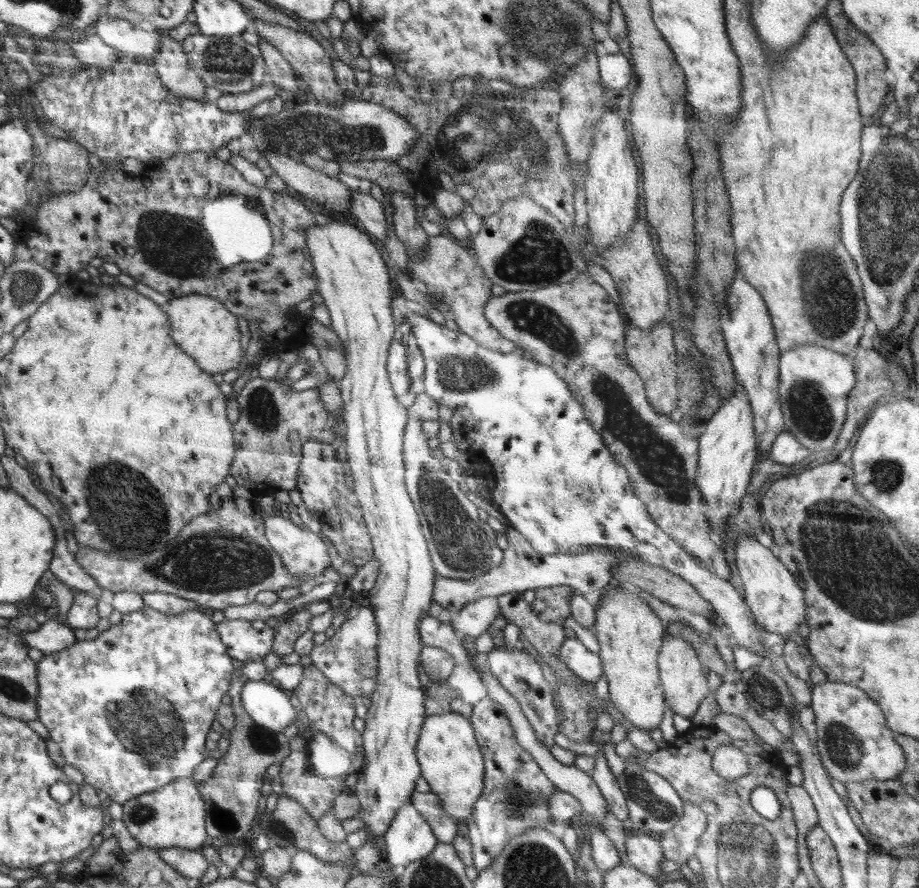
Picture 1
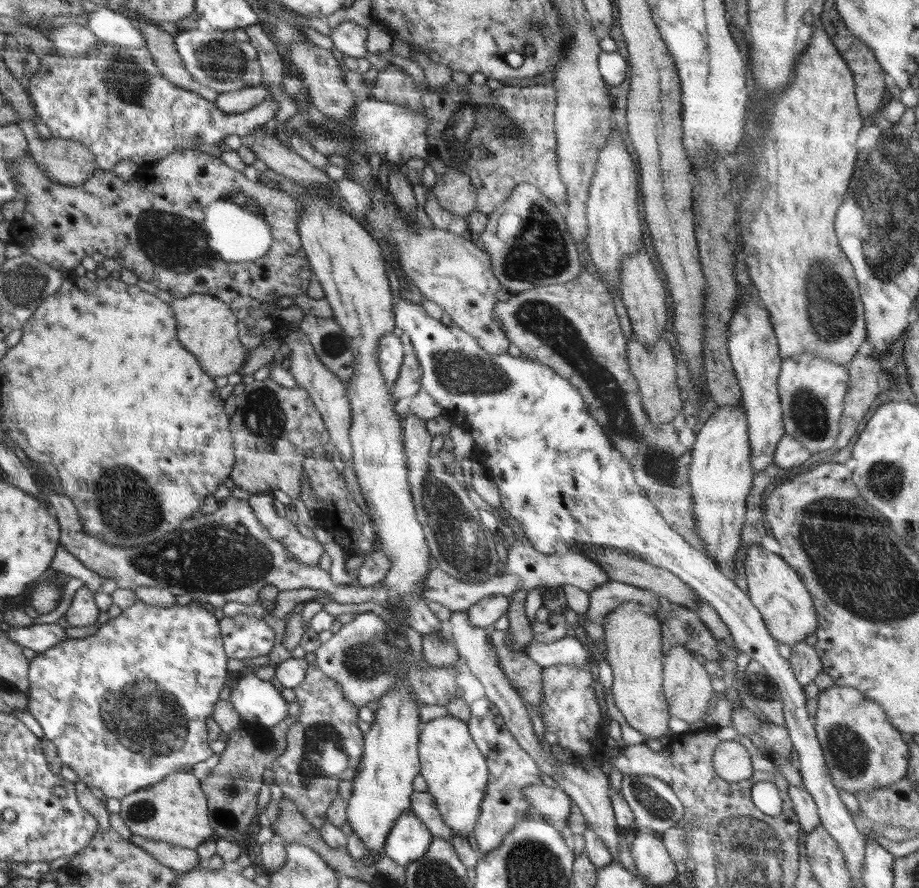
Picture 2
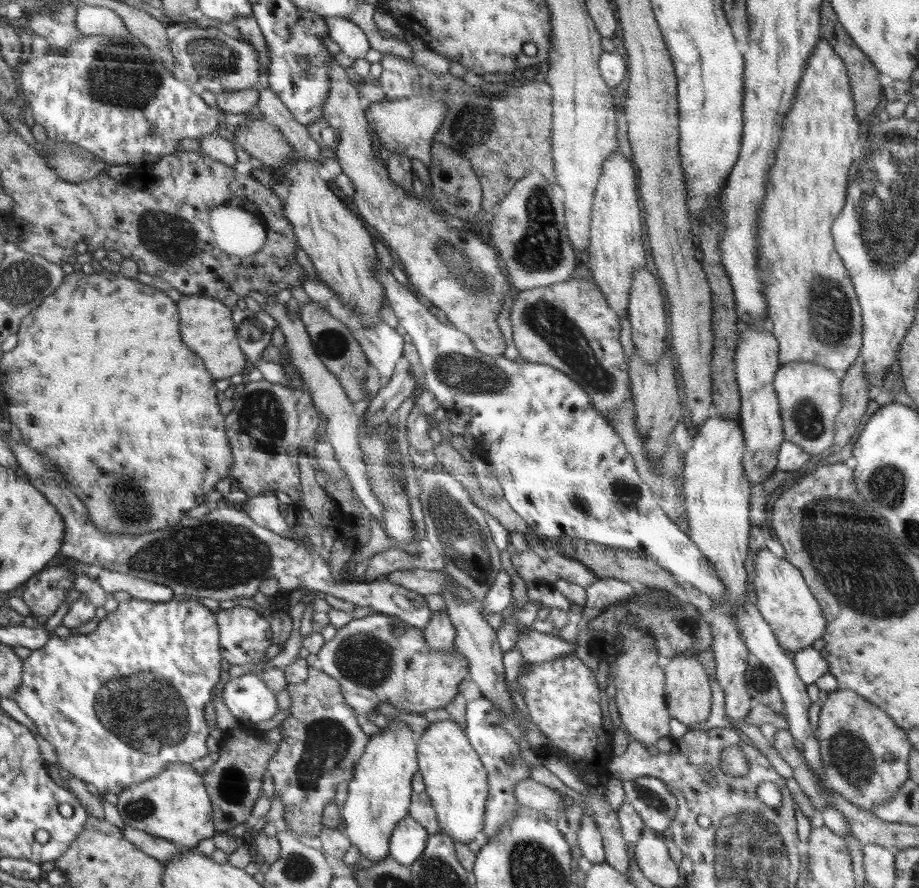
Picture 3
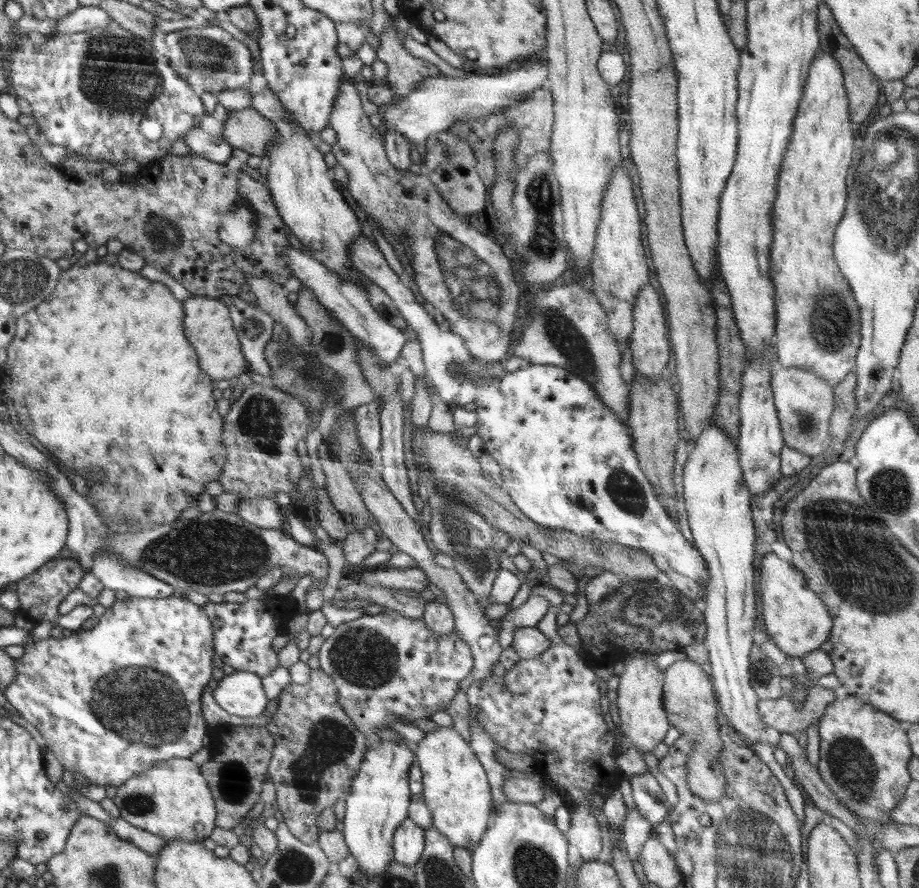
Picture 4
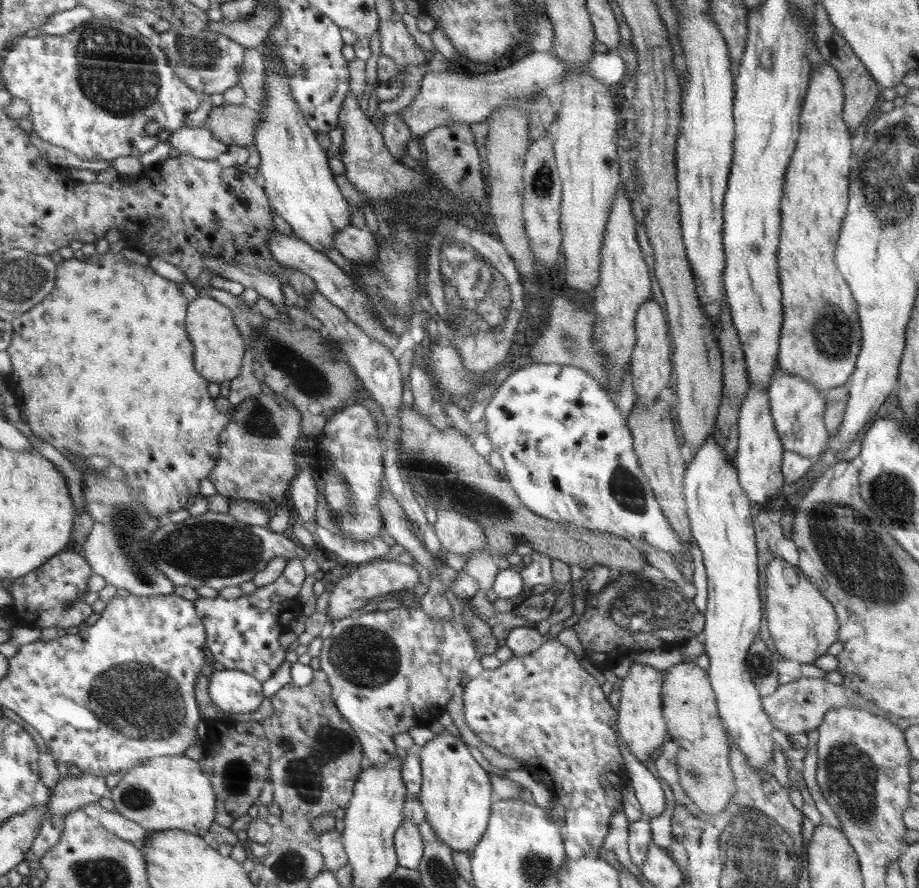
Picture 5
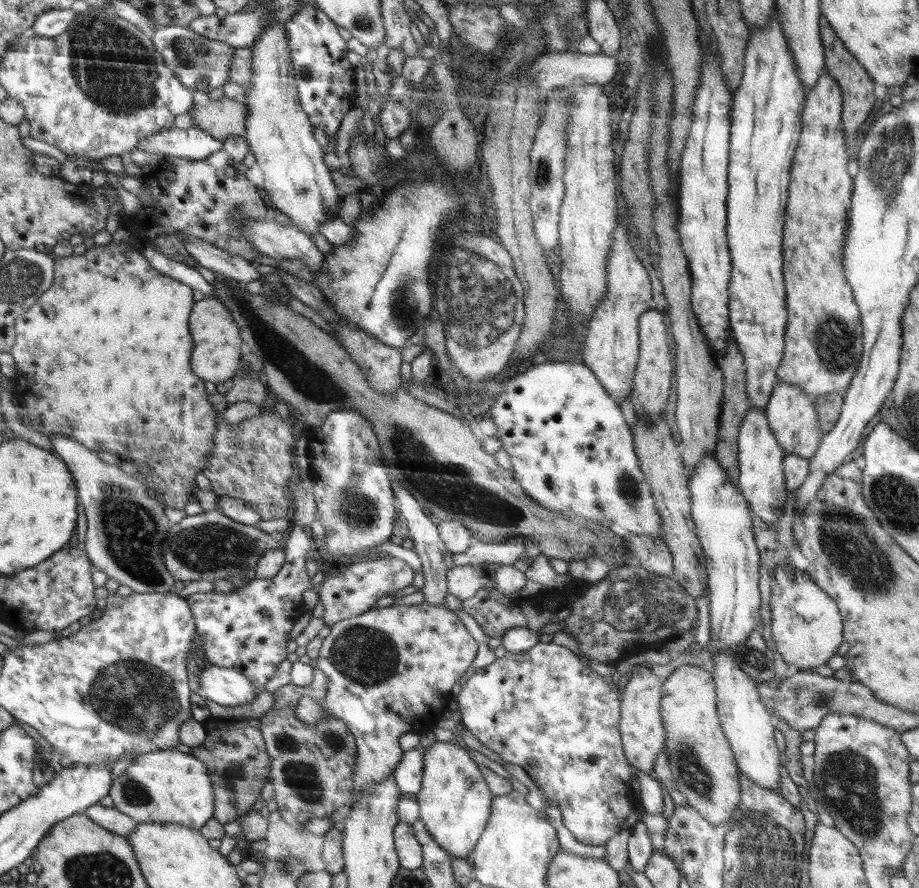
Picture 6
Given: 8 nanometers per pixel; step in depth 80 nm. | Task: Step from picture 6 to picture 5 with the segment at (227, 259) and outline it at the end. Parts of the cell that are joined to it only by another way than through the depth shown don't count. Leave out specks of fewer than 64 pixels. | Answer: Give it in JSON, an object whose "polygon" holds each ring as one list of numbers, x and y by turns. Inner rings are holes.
{"polygon":[[206,256,208,268,220,273,222,277,238,282,245,288,255,288,258,298,265,298,270,301,279,316,286,316,288,307,284,304,284,294,280,281,269,273,262,273,260,270,246,268,246,266,228,266,222,264,218,257]]}

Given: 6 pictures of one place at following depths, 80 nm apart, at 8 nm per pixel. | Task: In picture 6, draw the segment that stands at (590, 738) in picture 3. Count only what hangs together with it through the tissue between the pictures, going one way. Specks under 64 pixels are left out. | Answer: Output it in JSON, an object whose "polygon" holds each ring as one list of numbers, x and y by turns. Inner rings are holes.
{"polygon":[[553,641,548,643,536,643,531,649,521,653,507,652,501,658,497,658,490,665,477,669,476,673,464,684,464,687,458,688,455,692,455,698,459,710,462,712,461,723,484,747,500,756,506,763,518,765,524,769,536,788,548,802,558,802,558,808,562,813,563,824,572,833,572,836,584,844,598,846,604,844,608,839,618,834,626,822,626,817,630,810,639,804,638,796,631,787,633,770,625,760,623,745,621,744,621,735,619,732,620,712,621,712,621,693,616,683,605,682,603,676,596,673,589,667,582,664,580,658,570,651,570,649,556,644]]}

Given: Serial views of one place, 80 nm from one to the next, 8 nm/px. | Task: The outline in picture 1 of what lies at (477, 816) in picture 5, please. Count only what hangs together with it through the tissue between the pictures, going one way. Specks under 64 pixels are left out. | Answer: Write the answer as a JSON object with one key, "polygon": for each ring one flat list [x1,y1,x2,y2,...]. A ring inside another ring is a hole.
{"polygon":[[451,711,426,716,416,744,415,756,421,769,421,777,430,785,431,792,440,797,446,814,456,823,466,823,473,813,474,803,481,798,484,777,484,762,470,719]]}

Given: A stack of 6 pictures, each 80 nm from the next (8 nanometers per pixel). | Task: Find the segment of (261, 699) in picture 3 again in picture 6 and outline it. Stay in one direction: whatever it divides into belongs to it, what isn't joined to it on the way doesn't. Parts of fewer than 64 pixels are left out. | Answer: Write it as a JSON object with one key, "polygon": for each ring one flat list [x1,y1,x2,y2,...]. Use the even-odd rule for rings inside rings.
{"polygon":[[201,665,198,684,200,696,225,706,250,704,261,691,238,670,216,665]]}

